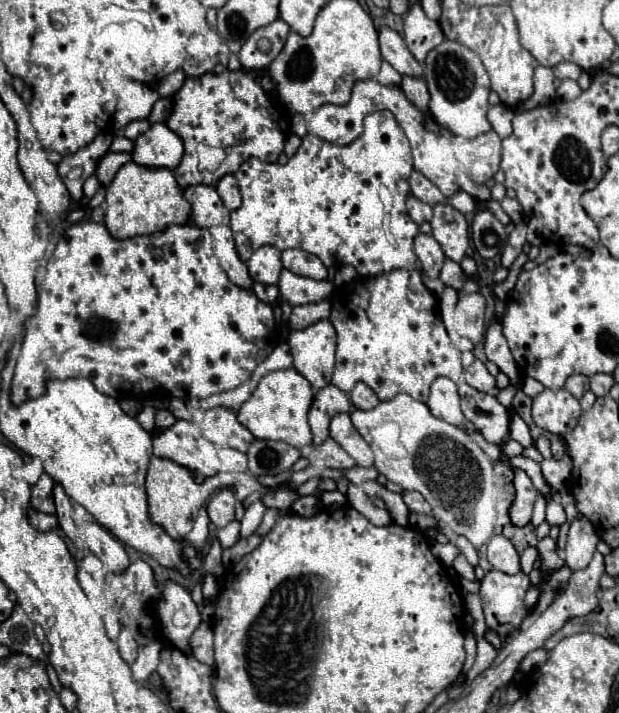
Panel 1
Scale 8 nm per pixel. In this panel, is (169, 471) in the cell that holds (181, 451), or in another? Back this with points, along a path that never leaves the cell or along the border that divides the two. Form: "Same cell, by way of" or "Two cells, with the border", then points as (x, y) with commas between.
Two cells, with the border (153, 456), (172, 460), (172, 462), (184, 466), (184, 468), (190, 470), (197, 483), (202, 483), (206, 478), (210, 478)

